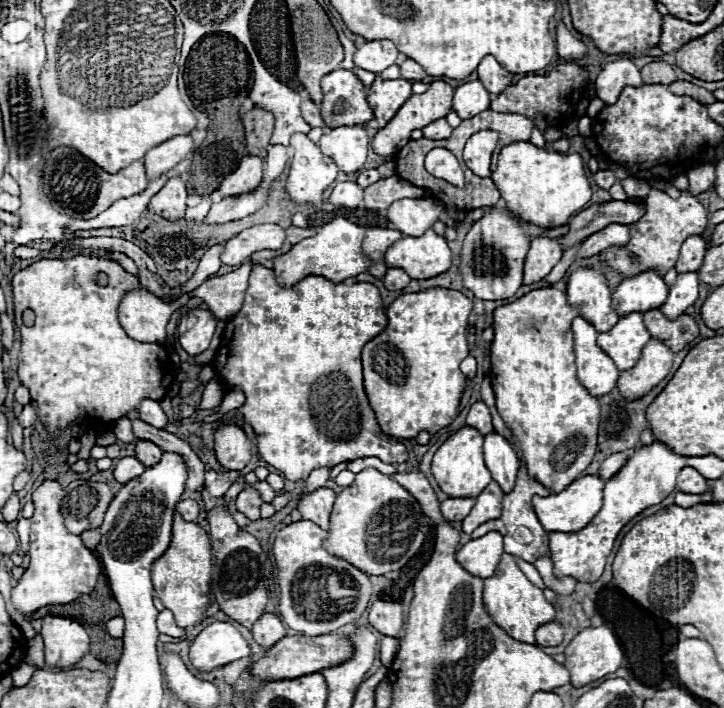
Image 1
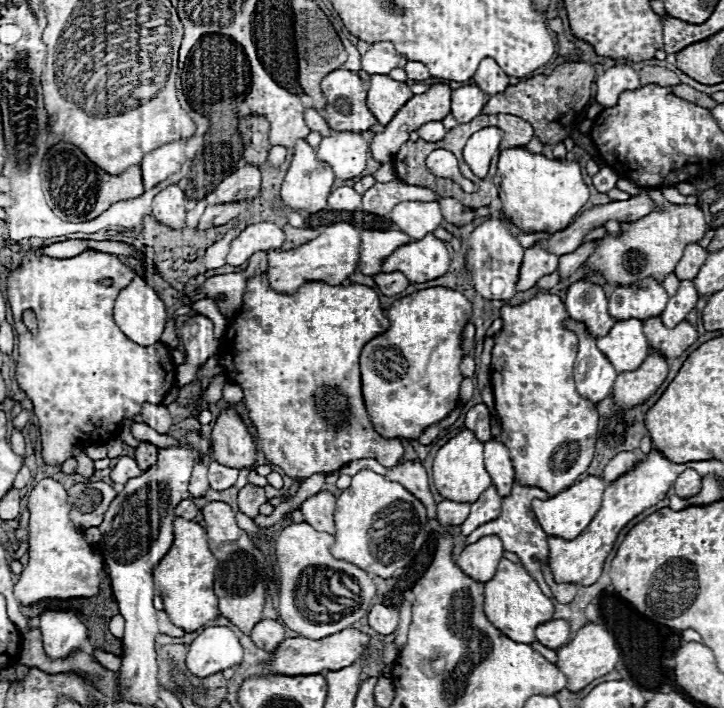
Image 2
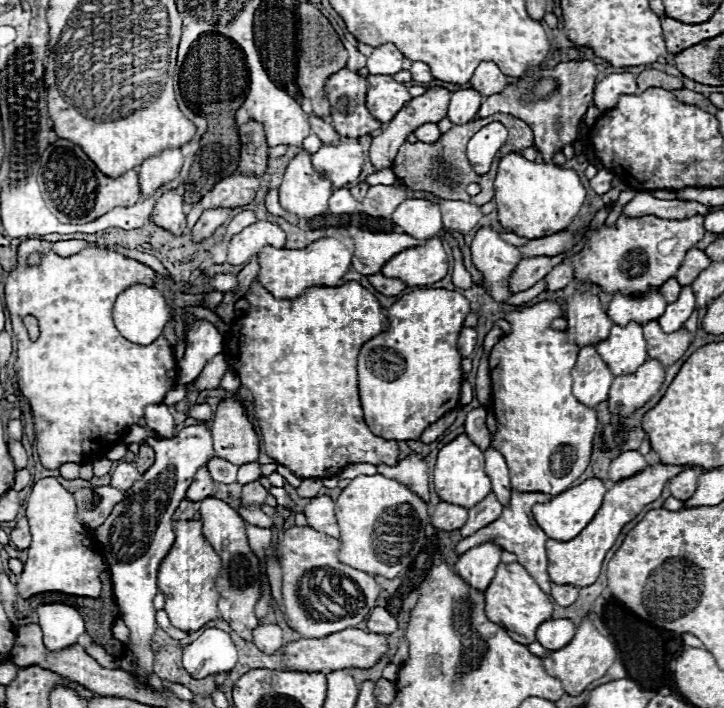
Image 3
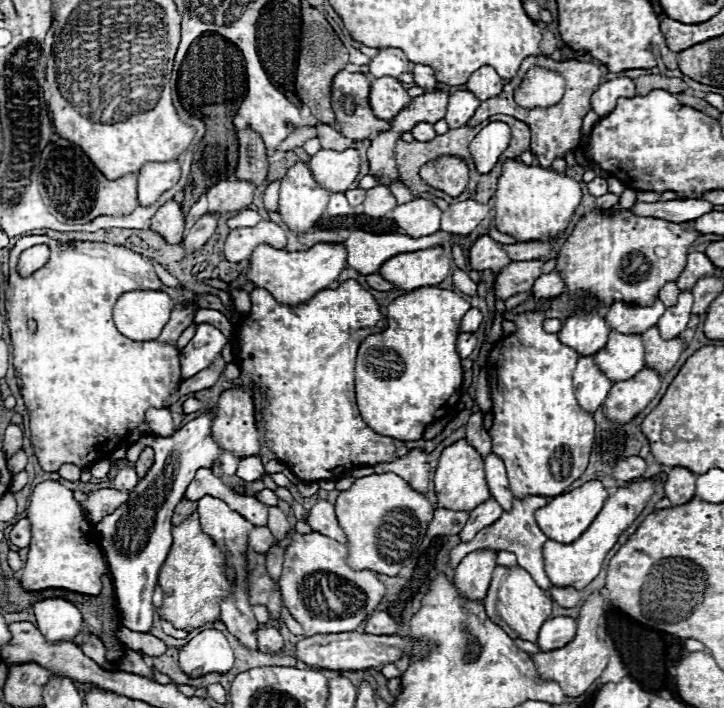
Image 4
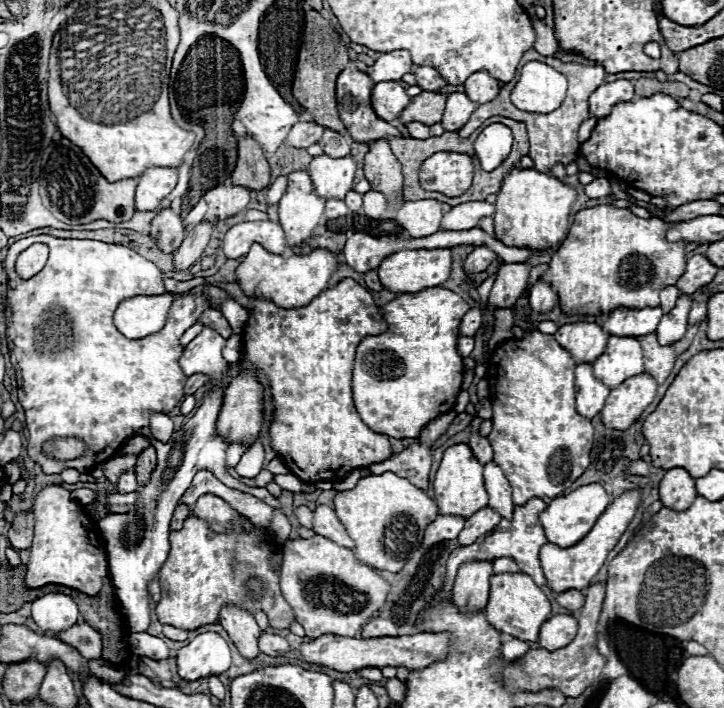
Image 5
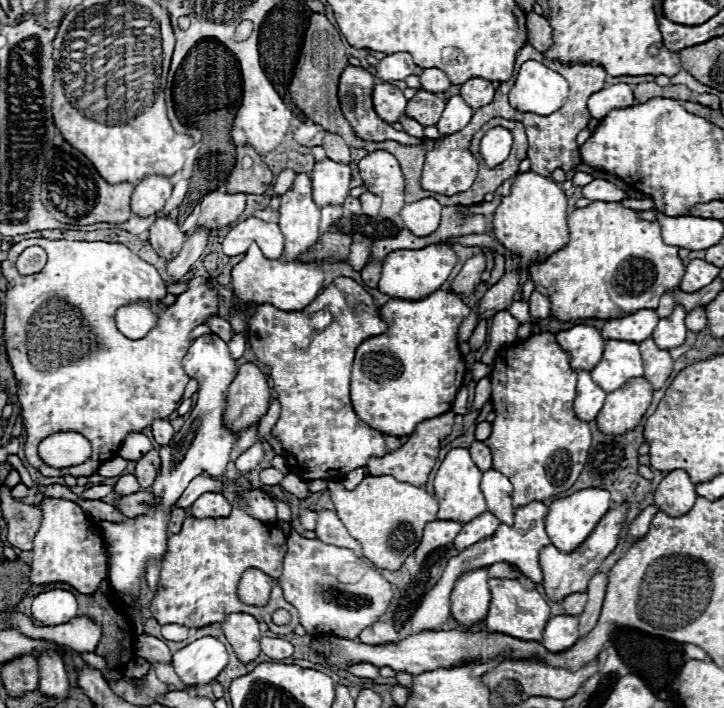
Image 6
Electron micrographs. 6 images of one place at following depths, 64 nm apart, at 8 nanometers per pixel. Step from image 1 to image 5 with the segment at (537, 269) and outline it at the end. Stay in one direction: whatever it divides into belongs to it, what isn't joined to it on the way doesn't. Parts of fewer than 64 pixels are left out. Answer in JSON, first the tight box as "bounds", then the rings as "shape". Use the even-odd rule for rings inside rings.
{"bounds":[488,262,532,308],"shape":[[[516,262],[516,264],[502,264],[498,276],[494,280],[488,306],[492,308],[510,308],[514,306],[516,298],[520,298],[528,290],[532,264]]]}

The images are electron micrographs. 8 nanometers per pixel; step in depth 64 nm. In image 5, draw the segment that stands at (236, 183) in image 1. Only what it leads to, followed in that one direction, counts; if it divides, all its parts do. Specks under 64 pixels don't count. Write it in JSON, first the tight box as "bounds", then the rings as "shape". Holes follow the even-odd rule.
{"bounds":[204,184,250,220],"shape":[[[222,184],[204,194],[204,200],[208,202],[206,220],[226,220],[242,210],[246,210],[250,202],[250,190],[244,186],[234,184]]]}

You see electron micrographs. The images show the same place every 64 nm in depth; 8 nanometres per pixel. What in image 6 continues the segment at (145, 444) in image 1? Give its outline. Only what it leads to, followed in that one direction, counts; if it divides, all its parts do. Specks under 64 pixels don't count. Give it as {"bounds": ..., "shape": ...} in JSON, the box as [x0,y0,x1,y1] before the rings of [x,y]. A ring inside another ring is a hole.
{"bounds":[134,448,160,490],"shape":[[[154,448],[138,460],[134,474],[136,474],[136,478],[144,490],[154,482],[158,468],[160,468],[160,458],[158,458],[158,450],[154,450]]]}

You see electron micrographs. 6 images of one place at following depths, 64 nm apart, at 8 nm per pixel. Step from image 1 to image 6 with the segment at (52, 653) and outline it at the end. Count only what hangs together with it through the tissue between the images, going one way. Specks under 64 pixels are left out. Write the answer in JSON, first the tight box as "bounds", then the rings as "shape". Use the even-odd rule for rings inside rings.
{"bounds":[32,590,78,626],"shape":[[[50,590],[50,592],[38,594],[32,602],[32,618],[40,626],[66,624],[76,616],[78,616],[76,598],[66,590]]]}

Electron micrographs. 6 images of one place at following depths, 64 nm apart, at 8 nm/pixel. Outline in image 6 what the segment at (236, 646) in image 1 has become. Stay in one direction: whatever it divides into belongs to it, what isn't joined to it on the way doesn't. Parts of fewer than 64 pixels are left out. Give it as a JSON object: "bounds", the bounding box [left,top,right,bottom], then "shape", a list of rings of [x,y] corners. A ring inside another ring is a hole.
{"bounds":[172,636,228,686],"shape":[[[204,636],[174,652],[172,664],[184,684],[202,686],[214,680],[226,668],[228,652],[218,638]]]}

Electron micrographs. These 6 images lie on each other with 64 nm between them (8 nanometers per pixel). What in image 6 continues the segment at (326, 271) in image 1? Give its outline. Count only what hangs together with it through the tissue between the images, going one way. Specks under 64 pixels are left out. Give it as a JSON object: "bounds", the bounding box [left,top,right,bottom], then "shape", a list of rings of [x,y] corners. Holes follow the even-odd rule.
{"bounds":[232,244,324,310],"shape":[[[256,244],[250,246],[244,260],[232,268],[232,284],[234,284],[234,298],[236,306],[246,306],[248,302],[256,304],[272,304],[280,310],[302,310],[306,308],[320,292],[324,282],[324,262],[286,262],[286,260],[268,260]]]}

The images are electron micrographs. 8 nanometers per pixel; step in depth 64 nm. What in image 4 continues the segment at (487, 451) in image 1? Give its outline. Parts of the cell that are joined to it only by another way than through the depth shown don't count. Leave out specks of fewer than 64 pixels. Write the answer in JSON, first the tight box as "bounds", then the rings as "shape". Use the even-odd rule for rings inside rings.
{"bounds":[484,452,512,510],"shape":[[[492,452],[484,458],[484,466],[486,466],[486,480],[488,480],[488,488],[490,488],[492,498],[504,510],[510,510],[512,508],[512,492],[508,490],[508,478],[506,478],[506,468],[504,468],[502,458],[498,458]]]}

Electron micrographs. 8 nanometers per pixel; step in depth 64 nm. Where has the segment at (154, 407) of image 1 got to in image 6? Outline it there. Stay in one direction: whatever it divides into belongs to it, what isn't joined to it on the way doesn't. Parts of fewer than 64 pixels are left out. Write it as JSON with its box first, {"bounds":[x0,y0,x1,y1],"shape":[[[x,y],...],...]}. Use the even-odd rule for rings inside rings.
{"bounds":[152,418,174,446],"shape":[[[156,418],[154,424],[152,424],[152,434],[154,434],[154,440],[160,446],[166,446],[170,442],[174,430],[172,430],[172,424],[166,418]]]}

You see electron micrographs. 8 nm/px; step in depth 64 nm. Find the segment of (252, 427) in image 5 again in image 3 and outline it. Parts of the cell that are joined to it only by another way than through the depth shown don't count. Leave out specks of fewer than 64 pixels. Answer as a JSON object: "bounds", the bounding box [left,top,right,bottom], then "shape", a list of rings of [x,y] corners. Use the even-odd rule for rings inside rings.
{"bounds":[210,398,258,466],"shape":[[[226,398],[220,402],[210,432],[216,458],[228,460],[236,466],[258,460],[258,436],[240,400]]]}

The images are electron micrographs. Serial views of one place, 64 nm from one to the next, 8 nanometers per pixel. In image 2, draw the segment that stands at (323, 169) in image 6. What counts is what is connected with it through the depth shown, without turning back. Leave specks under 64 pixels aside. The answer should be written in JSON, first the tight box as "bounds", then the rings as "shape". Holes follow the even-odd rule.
{"bounds":[316,132,368,180],"shape":[[[334,132],[322,138],[316,152],[320,160],[334,168],[338,180],[348,180],[364,172],[368,144],[360,132]]]}

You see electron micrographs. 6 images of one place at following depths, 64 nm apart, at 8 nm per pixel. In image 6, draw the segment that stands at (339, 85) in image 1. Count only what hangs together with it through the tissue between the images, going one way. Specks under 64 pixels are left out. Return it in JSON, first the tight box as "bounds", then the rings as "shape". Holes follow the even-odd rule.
{"bounds":[338,66,424,144],"shape":[[[348,66],[342,72],[342,76],[340,76],[338,100],[340,100],[342,114],[350,122],[354,134],[358,134],[358,138],[370,140],[370,142],[384,142],[384,140],[396,140],[396,142],[402,142],[402,144],[418,144],[418,142],[424,142],[424,140],[418,140],[418,138],[406,134],[404,130],[394,130],[388,122],[384,122],[384,120],[378,118],[378,114],[372,108],[372,88],[374,88],[374,76],[370,72],[366,72],[364,68]]]}

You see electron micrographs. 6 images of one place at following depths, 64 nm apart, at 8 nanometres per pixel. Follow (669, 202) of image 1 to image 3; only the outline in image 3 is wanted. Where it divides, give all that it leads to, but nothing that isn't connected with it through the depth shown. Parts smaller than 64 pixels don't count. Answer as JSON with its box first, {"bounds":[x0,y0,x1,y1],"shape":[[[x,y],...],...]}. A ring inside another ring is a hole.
{"bounds":[570,214,704,294],"shape":[[[694,214],[684,220],[666,220],[658,216],[642,216],[642,218],[624,218],[620,216],[614,228],[602,226],[598,232],[590,236],[584,248],[570,256],[574,264],[574,278],[584,284],[598,284],[606,292],[622,292],[622,294],[646,294],[652,288],[660,288],[668,278],[676,276],[684,254],[704,238],[704,216]]]}

